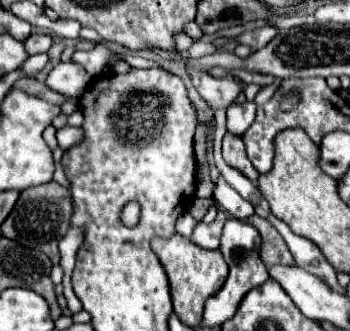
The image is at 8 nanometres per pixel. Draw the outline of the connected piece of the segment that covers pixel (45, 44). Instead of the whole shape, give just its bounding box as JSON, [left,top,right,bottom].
[24,31,52,55]

